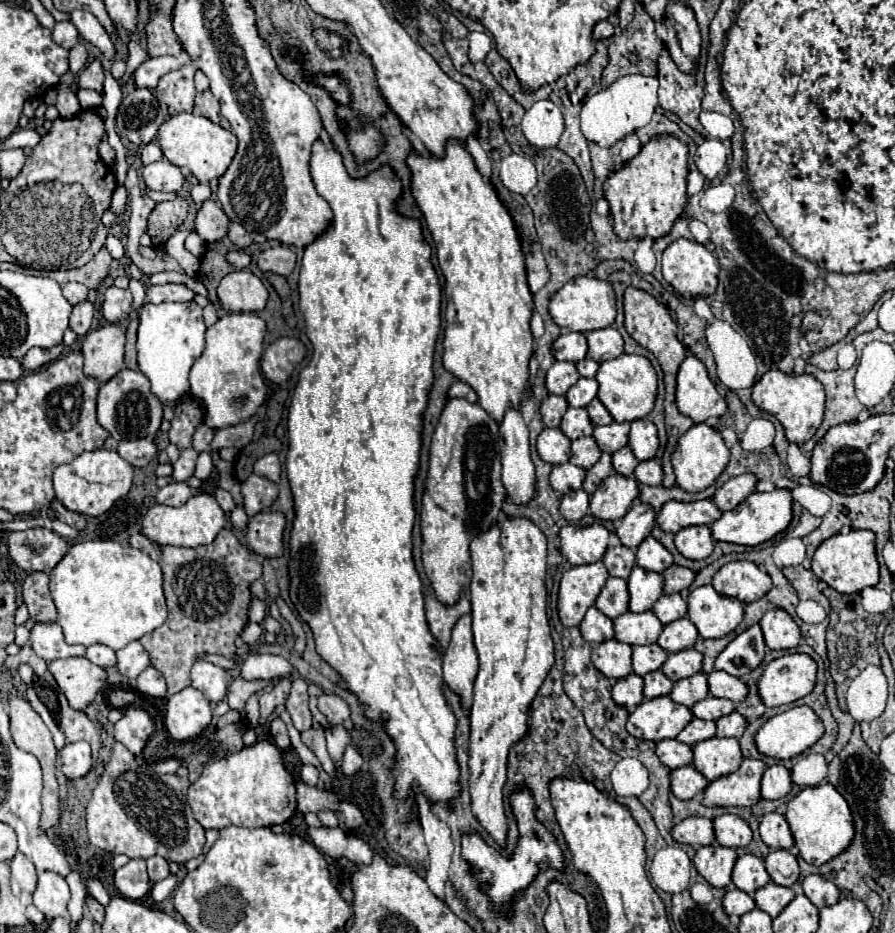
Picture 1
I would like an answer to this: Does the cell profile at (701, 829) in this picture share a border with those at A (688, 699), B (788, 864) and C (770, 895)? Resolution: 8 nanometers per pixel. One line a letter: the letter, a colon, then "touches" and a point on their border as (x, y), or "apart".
A: apart
B: apart
C: apart

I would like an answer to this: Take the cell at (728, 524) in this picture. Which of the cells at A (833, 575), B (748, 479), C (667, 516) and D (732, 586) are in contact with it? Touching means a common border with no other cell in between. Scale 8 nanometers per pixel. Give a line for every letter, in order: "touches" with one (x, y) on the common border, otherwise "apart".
A: apart
B: touches (739, 503)
C: touches (717, 519)
D: apart

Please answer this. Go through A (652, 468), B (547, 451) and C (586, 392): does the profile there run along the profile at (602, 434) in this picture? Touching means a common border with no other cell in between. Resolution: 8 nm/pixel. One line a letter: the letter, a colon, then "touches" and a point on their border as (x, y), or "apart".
A: apart
B: apart
C: apart

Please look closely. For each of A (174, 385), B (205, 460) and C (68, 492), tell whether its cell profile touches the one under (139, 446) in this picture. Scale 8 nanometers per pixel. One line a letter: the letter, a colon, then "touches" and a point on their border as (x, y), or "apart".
A: apart
B: apart
C: touches (124, 459)

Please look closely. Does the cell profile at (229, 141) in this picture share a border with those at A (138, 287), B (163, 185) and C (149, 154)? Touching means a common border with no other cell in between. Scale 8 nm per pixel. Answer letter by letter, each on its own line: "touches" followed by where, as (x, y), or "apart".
A: apart
B: touches (173, 163)
C: touches (160, 147)

